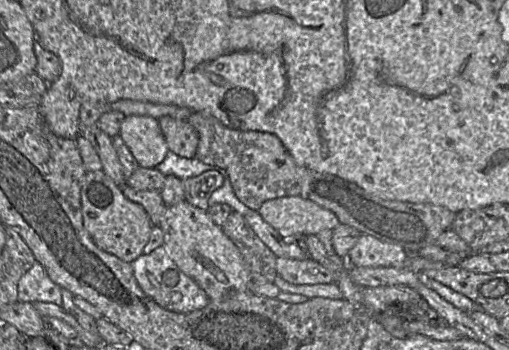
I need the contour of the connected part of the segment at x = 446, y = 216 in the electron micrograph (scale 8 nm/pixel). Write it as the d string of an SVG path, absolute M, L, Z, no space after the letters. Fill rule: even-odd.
M123 99L111 103L110 110L119 111L125 116L146 115L159 120L167 115L187 120L199 137L195 158L222 171L238 200L256 211L266 200L300 196L330 210L337 216L339 223L355 228L360 234L401 247L407 256L417 256L422 248L434 244L445 230L450 229L455 219L456 213L445 207L382 199L341 177L298 165L280 139L271 133L231 129L207 113L176 105Z

